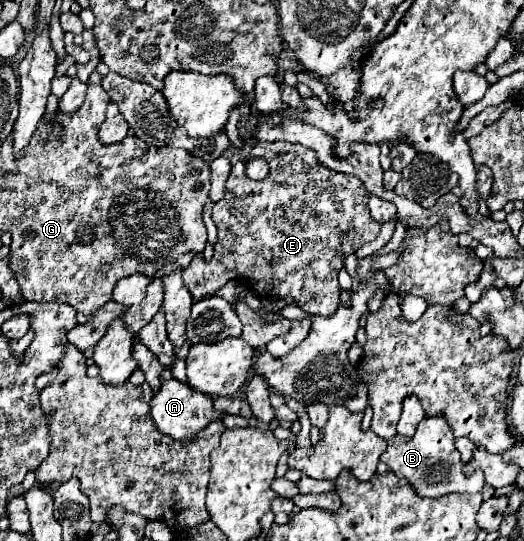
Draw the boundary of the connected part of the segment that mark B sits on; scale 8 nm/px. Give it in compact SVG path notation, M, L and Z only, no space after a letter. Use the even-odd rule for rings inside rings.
M444 415L424 417L412 437L404 437L404 435L396 433L386 443L388 443L388 447L382 453L382 461L400 479L408 479L412 489L422 497L442 497L452 491L454 493L476 493L484 485L484 481L480 481L480 475L466 477L462 473L464 463L460 459L460 453L454 447L454 435L452 435ZM440 463L446 465L446 471L436 471L436 465L440 465Z

